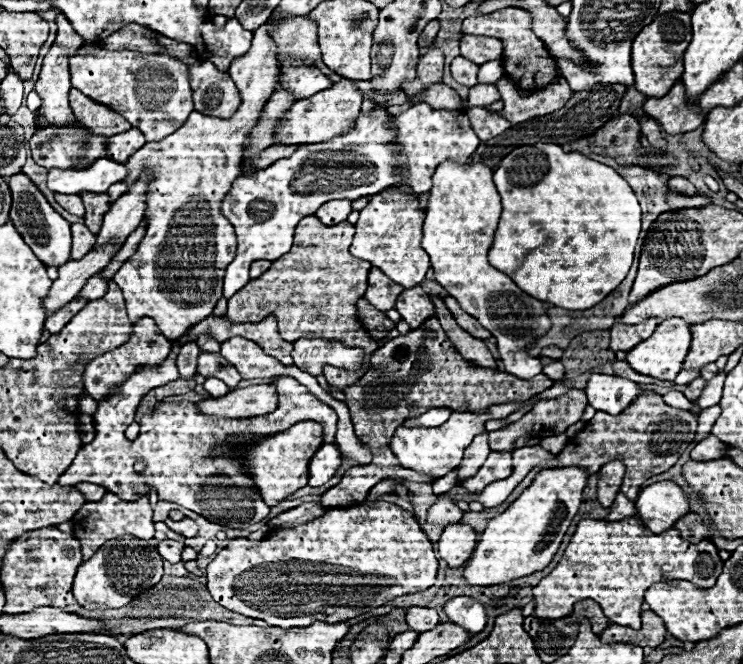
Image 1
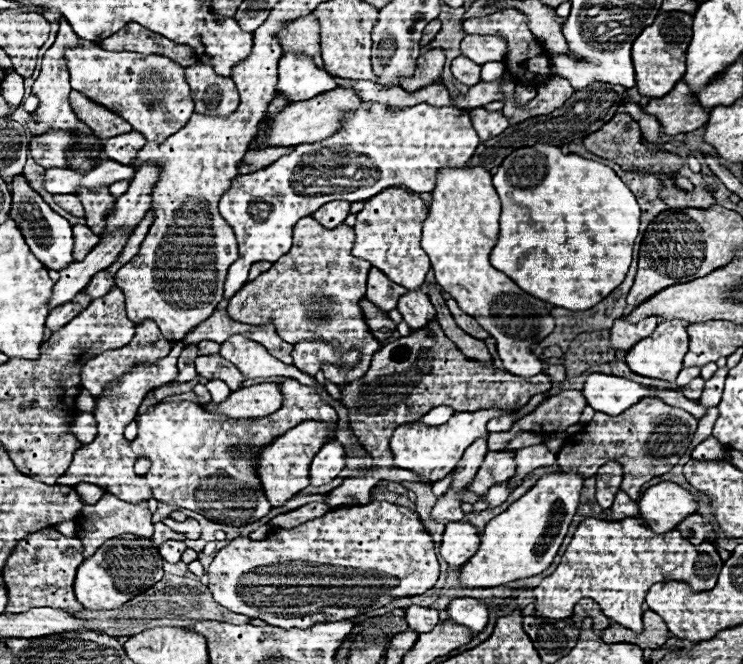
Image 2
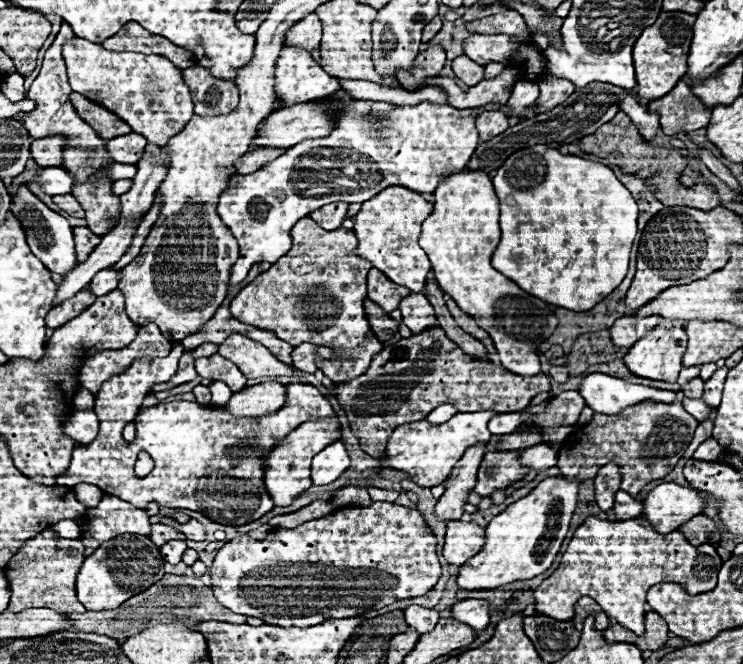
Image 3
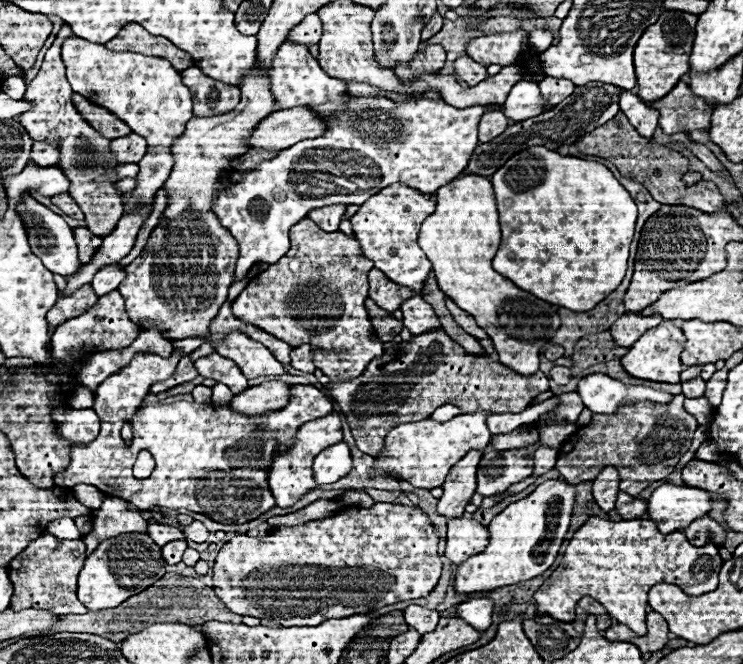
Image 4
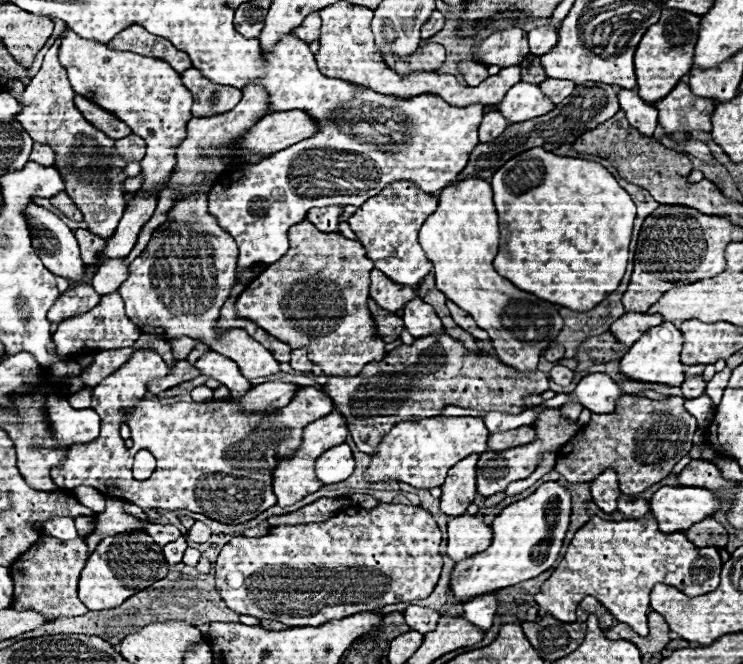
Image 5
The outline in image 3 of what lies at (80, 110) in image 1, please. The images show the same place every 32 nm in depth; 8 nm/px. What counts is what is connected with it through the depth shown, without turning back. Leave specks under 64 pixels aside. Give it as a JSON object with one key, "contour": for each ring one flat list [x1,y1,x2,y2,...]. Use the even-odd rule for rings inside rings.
{"contour":[[72,92,70,100,72,100,72,106,76,108,76,112,80,114,80,118,84,118,84,122,88,122,102,138,110,140,110,138,132,132,132,128,124,120,116,118,116,114,112,114,110,110,104,110,102,106,88,102,88,98,84,98,82,94]]}

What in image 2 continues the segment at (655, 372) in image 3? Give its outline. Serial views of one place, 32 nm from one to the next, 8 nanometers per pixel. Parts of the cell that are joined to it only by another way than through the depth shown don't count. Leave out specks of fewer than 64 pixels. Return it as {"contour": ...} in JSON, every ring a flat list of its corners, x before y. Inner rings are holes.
{"contour":[[666,320,654,328,654,332,648,338,642,338,636,346,632,346,624,358,624,362,630,366,634,374,658,378,666,382,674,382,678,372,682,370,682,358,688,350,688,334,686,324,682,320]]}

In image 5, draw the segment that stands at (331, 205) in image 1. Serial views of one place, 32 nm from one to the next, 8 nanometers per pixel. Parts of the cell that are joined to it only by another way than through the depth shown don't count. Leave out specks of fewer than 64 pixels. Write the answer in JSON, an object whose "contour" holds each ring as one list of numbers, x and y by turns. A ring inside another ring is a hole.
{"contour":[[324,206,324,208,312,208,308,210,306,220,312,222,320,232,336,232,340,206]]}

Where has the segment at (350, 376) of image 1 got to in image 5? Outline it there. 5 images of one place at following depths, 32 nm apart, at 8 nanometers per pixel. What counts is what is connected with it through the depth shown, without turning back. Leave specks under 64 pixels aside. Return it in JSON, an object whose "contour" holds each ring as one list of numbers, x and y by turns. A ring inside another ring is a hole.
{"contour":[[306,220,288,230,288,240,290,250,278,262,270,264,258,278,254,278,240,294,236,302,238,314,246,320,256,322,268,334,290,344,292,348,308,348,308,358,314,364,320,364,326,376,358,374,366,364,382,360,386,356,386,342,380,338,368,310,370,270,374,268,374,262,366,256,364,246,360,242,344,238,338,232,320,234]]}

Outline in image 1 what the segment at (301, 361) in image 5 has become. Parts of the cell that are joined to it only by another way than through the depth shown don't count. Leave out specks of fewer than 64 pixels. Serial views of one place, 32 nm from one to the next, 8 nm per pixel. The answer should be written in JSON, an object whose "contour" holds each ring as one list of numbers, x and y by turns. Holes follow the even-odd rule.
{"contour":[[300,338,292,350,294,366,318,376,326,364,344,370,356,370,364,364,364,352,360,348,346,348,340,342,328,342,324,338]]}

